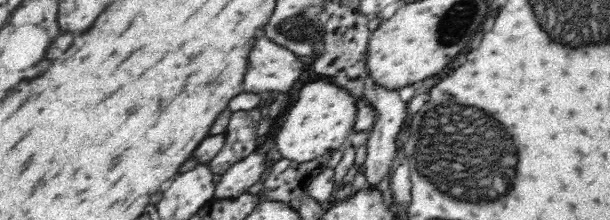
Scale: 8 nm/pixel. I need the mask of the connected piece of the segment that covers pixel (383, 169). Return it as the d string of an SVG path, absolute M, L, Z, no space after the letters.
M368 75L366 77L364 100L374 107L377 114L376 122L370 130L367 140L367 156L365 160L366 186L377 187L379 182L393 169L394 158L396 157L396 138L400 134L400 128L406 120L406 102L403 102L398 95L398 89L392 90L384 88Z

